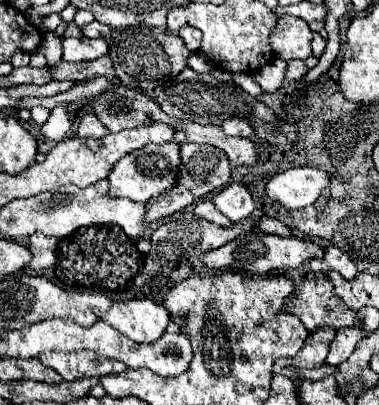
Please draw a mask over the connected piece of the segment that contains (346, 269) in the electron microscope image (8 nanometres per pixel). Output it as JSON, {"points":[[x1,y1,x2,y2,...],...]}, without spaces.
{"points":[[326,247,324,251,326,251,326,255,324,255,322,263,320,263,320,259,312,259,310,261,310,269,314,273,318,273,320,269,322,271,330,271,332,269,332,271,338,271,344,279,352,279,358,273,356,263,346,255,346,251,334,249,334,247]]}

